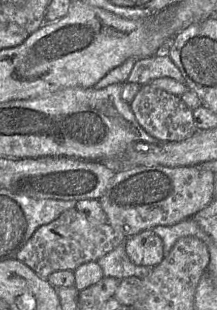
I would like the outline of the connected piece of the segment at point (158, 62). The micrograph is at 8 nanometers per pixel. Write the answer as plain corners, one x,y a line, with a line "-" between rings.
166,52
135,61
126,82
145,85
157,78
169,77
185,83
180,70
175,66

